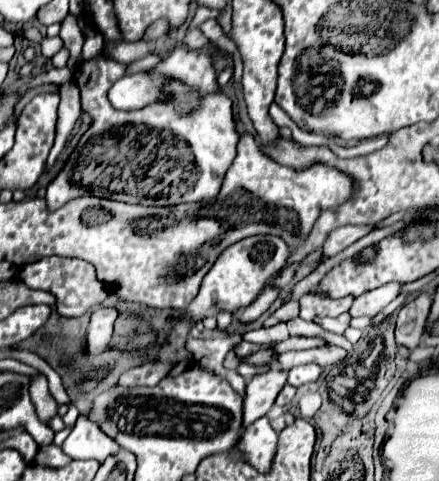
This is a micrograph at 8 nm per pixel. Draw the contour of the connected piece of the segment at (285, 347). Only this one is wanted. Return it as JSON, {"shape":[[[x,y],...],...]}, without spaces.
{"shape":[[[290,336],[288,339],[276,344],[274,350],[277,355],[280,355],[290,350],[320,347],[325,344],[326,341],[320,337]]]}

